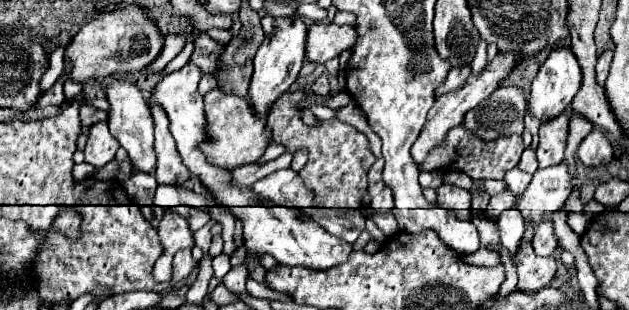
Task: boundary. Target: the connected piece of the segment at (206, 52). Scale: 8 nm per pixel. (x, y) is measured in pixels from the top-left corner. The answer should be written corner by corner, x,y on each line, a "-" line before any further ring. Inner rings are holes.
197,33
195,35
195,51
193,51
189,63
197,65
203,73
209,73
211,69
215,69
215,61
221,51
223,51
223,45
213,41
207,33

